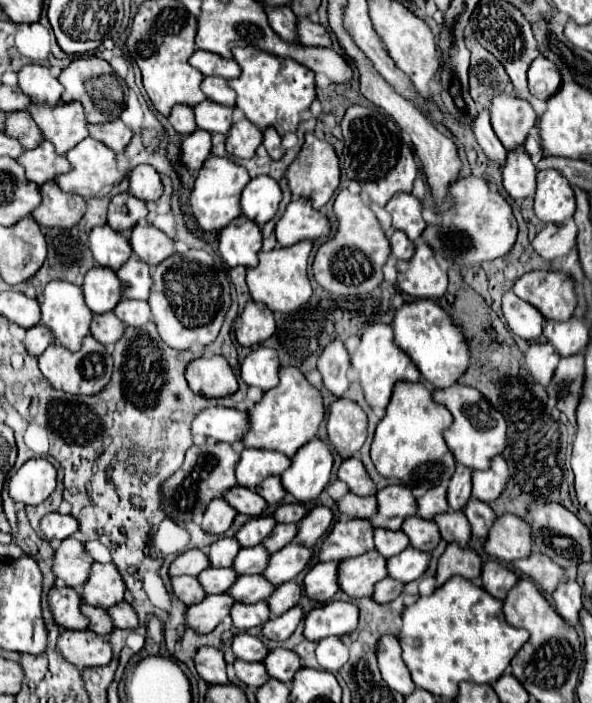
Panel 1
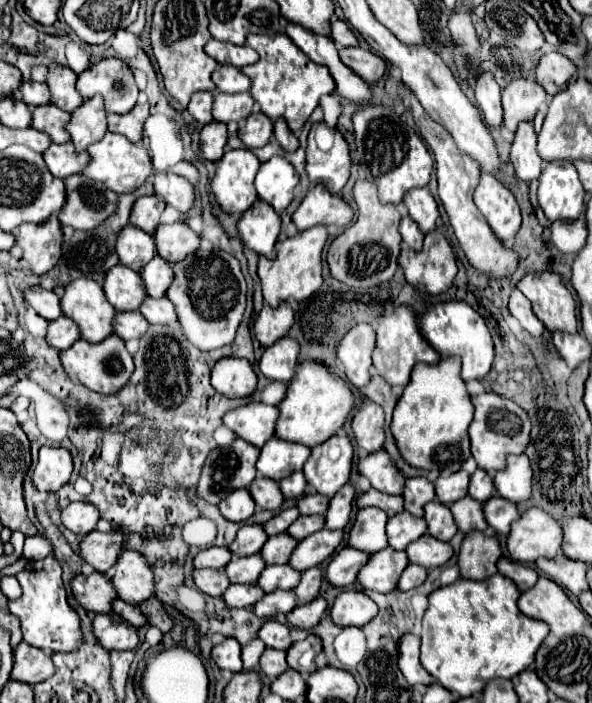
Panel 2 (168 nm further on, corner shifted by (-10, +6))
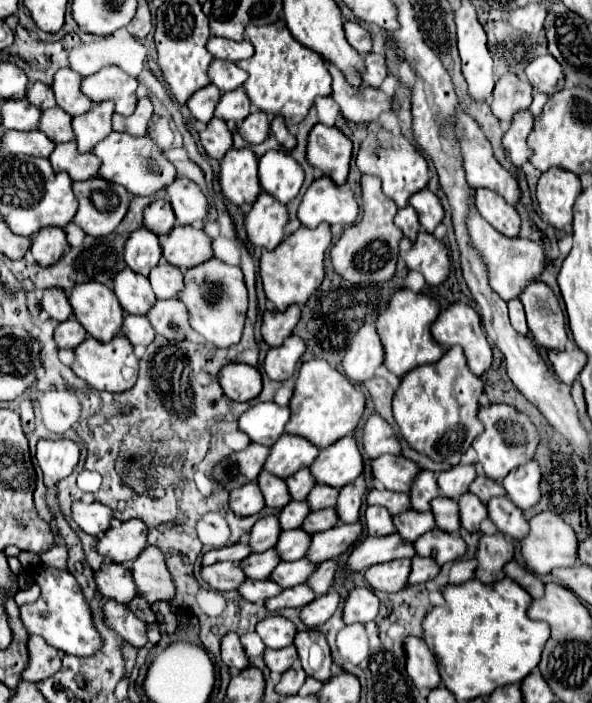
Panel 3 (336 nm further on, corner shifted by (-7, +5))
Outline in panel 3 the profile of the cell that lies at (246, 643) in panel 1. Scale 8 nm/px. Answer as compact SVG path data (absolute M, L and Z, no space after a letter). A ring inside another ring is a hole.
M271 616L257 624L257 634L267 648L285 648L295 640L295 624L283 616Z

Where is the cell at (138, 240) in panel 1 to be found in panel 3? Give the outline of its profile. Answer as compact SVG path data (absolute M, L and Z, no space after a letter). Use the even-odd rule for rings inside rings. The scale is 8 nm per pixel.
M173 226L169 234L161 238L163 258L185 270L197 266L213 256L211 252L211 238L195 226Z

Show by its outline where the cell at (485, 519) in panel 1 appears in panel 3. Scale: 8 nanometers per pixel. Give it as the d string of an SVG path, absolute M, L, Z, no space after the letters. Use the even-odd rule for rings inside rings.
M507 496L489 500L487 510L489 510L489 518L493 520L493 524L501 534L519 540L525 536L525 532L529 532L529 524L523 518L523 512Z

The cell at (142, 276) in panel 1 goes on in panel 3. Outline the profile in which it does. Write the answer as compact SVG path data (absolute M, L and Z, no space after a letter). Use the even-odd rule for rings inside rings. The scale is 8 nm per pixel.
M161 260L149 274L149 282L157 298L175 298L179 290L183 290L183 272L177 266Z

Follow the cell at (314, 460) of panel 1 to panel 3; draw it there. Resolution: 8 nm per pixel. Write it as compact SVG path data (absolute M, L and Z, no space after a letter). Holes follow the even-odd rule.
M345 436L323 448L317 460L309 466L317 484L343 488L363 472L363 458L357 450L355 438Z

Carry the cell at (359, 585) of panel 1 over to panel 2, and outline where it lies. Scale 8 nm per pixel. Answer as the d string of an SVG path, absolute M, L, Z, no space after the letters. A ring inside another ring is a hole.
M386 547L370 557L370 563L364 565L358 573L358 583L364 589L372 589L378 593L388 593L396 589L398 579L402 571L408 567L408 555L406 551L396 551L392 547Z

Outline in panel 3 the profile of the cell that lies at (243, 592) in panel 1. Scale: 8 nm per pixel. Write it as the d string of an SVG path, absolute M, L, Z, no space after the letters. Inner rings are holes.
M301 558L301 560L295 560L295 562L279 562L277 568L271 572L269 580L279 584L281 588L297 586L297 584L303 584L315 568L317 566L311 564L307 558Z

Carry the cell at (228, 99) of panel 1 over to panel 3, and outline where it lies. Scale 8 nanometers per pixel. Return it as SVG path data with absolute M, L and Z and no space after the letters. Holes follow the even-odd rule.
M213 60L209 66L209 78L221 92L229 92L243 86L249 76L245 70L237 68L233 62Z

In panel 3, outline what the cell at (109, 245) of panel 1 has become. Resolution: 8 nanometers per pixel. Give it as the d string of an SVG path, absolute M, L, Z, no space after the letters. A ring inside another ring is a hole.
M139 228L135 230L123 248L123 258L125 264L133 270L139 272L143 276L149 274L149 270L153 266L157 266L159 258L161 258L161 246L159 246L159 238L149 232L147 228Z

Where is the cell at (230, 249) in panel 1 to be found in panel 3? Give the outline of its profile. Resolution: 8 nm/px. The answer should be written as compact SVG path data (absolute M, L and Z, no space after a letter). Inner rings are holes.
M263 192L245 216L247 240L253 248L273 250L283 240L283 226L287 220L285 204Z

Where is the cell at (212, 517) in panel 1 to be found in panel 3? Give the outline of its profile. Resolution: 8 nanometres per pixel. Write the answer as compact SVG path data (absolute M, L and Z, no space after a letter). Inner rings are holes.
M249 482L237 490L233 490L229 494L229 508L237 514L237 516L251 516L261 512L265 506L261 490L255 482Z

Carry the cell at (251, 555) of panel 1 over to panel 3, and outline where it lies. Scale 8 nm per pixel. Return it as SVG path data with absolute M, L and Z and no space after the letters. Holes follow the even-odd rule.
M301 528L287 530L287 532L281 532L275 550L277 550L277 554L279 554L281 560L287 560L287 562L299 560L307 552L309 540L311 540L311 536L307 532L303 532Z

